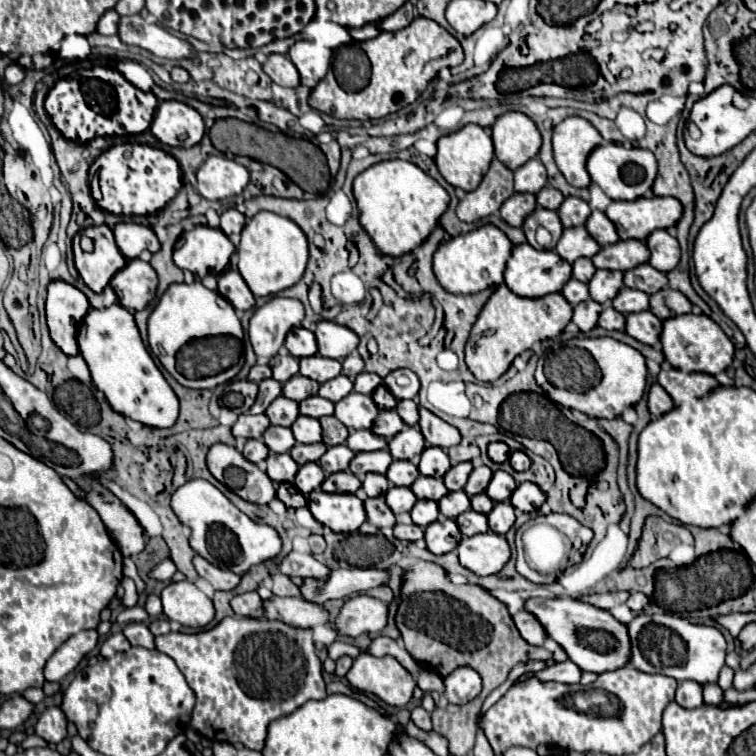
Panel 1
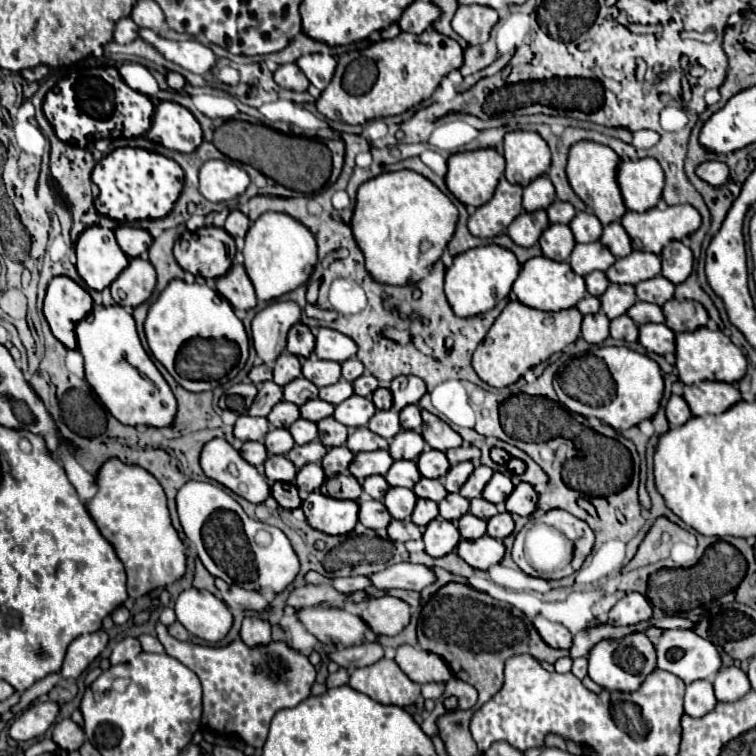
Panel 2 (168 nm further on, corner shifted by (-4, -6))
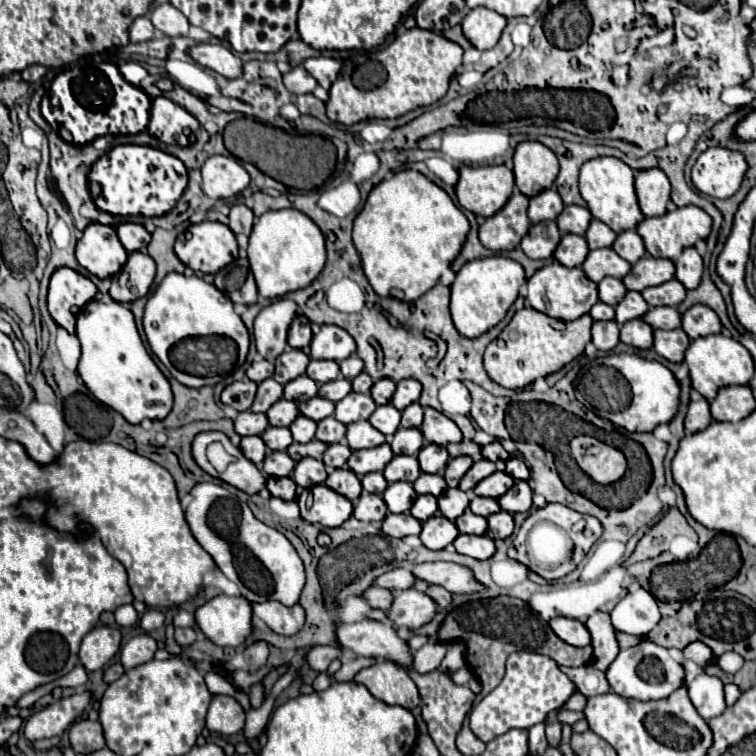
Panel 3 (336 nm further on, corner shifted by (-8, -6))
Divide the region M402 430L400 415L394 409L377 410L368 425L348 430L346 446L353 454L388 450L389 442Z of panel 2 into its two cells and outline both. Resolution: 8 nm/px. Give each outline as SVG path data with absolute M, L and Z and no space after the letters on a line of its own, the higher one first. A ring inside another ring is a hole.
M392 408L377 410L366 426L376 435L384 437L387 442L391 442L393 437L402 430L400 415Z
M367 426L357 427L348 430L346 446L353 454L378 451L378 449L388 450L389 442L381 435L376 435Z

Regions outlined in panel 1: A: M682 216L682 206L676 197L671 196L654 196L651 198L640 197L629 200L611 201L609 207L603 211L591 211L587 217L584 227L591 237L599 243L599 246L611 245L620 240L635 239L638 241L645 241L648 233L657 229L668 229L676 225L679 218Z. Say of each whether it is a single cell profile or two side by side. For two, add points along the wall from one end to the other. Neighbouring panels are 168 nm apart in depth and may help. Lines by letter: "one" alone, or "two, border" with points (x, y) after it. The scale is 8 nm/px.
A: two, border (604, 211), (604, 214), (615, 227), (620, 239)

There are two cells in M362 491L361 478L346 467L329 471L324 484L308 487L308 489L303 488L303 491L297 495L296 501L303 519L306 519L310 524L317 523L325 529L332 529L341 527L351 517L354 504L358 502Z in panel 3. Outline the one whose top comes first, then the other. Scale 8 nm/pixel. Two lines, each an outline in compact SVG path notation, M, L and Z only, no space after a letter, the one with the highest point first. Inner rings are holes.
M348 467L329 471L324 485L330 487L332 491L336 491L339 495L347 497L353 504L358 502L363 491L361 478Z
M327 485L308 487L297 495L301 517L325 529L341 527L351 517L354 504Z

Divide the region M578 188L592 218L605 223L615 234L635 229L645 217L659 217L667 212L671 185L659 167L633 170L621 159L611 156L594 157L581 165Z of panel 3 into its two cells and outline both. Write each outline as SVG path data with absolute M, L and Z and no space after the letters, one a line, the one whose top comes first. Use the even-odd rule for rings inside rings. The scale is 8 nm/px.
M600 156L585 161L579 170L578 188L592 218L605 223L615 231L615 234L622 233L626 229L635 229L645 219L635 193L634 170L621 159Z
M659 167L634 170L634 187L639 208L645 217L659 217L667 212L671 185Z

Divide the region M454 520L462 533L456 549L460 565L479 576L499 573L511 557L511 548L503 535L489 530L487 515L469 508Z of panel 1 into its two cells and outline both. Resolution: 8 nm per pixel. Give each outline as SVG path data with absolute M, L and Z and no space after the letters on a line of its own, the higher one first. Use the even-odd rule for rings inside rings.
M469 508L467 512L461 513L454 519L461 530L462 536L471 537L489 531L487 515L477 513Z
M487 531L479 535L465 537L456 549L460 565L475 575L495 575L499 573L511 557L511 548L503 535Z

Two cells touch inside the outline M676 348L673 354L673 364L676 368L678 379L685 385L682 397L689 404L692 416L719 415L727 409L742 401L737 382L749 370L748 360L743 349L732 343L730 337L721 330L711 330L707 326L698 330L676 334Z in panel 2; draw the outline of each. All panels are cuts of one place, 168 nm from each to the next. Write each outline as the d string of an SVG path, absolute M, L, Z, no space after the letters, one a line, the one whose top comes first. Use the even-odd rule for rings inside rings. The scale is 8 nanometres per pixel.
M707 326L698 330L676 334L676 348L673 364L678 379L685 386L700 381L721 381L736 384L749 370L748 360L743 349L732 343L730 337L721 330L711 330Z
M700 381L685 386L682 397L689 404L692 416L719 415L742 401L736 384L721 381Z

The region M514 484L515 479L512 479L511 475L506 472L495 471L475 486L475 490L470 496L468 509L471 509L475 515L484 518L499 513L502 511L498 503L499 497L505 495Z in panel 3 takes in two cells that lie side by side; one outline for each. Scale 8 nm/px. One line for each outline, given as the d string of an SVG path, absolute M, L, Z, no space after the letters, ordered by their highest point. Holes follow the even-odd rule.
M495 471L495 473L492 473L489 477L485 477L483 481L475 486L473 494L499 500L499 497L505 495L514 484L515 479L512 479L511 475L508 475L506 472Z
M471 494L468 509L471 509L475 515L479 515L484 518L502 511L501 506L499 506L498 499L493 499L491 497L480 497L477 496L477 494Z

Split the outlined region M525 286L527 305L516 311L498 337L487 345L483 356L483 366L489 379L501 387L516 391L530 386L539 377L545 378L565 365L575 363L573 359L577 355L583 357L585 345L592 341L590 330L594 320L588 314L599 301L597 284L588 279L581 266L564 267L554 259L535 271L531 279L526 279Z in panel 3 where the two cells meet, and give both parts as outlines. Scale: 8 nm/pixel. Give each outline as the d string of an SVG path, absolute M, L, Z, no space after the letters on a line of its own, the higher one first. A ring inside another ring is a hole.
M554 259L552 263L535 271L531 279L526 279L525 286L528 306L561 321L574 321L581 315L589 314L591 307L599 301L597 284L588 279L581 266L564 267Z
M526 305L516 311L498 337L487 345L483 356L487 376L509 390L530 386L537 378L545 378L565 365L575 363L573 359L577 355L583 357L585 345L592 341L590 330L593 323L588 314L574 321L561 321Z

